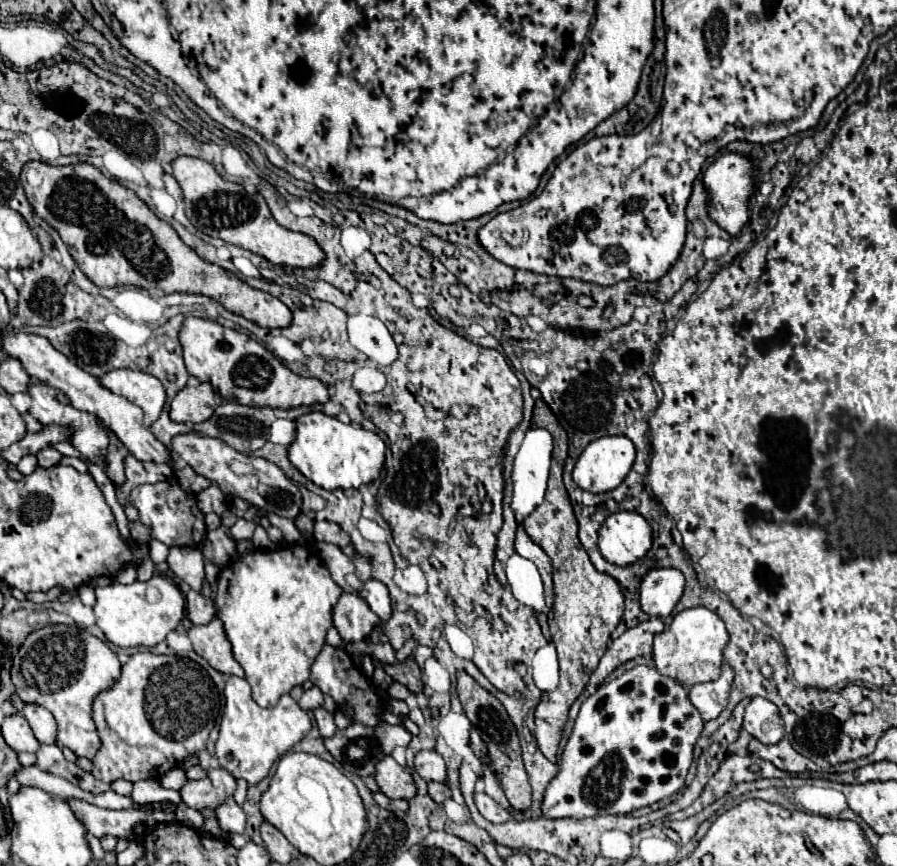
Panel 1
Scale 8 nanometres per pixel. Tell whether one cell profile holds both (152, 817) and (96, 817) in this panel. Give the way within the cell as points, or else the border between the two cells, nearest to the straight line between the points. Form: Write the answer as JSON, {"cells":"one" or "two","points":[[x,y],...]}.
{"cells":"one","points":[[124,817]]}

